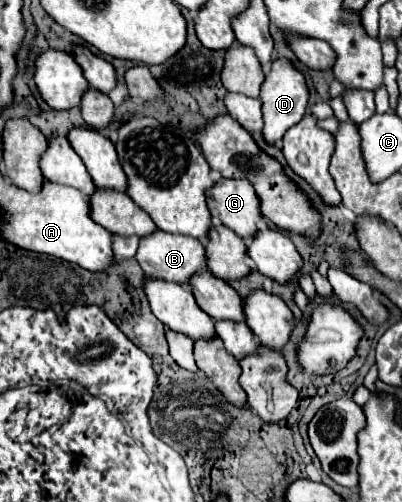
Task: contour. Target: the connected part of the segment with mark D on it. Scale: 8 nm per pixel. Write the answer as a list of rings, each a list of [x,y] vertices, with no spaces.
[[[285,58],[275,60],[271,66],[271,72],[265,76],[265,82],[261,86],[263,140],[269,146],[275,146],[283,138],[283,134],[305,116],[307,98],[309,98],[309,92],[307,92],[307,84],[305,84],[303,74],[299,70],[295,70],[295,66],[289,60],[285,60]]]

